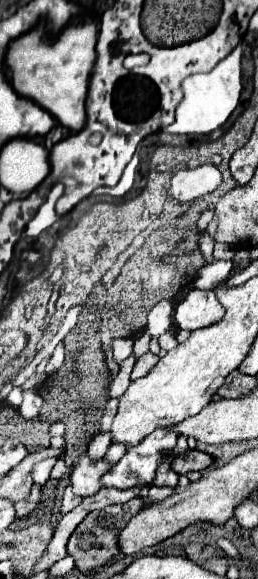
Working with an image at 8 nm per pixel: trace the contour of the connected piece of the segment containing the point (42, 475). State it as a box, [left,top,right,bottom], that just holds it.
[33,458,57,486]

